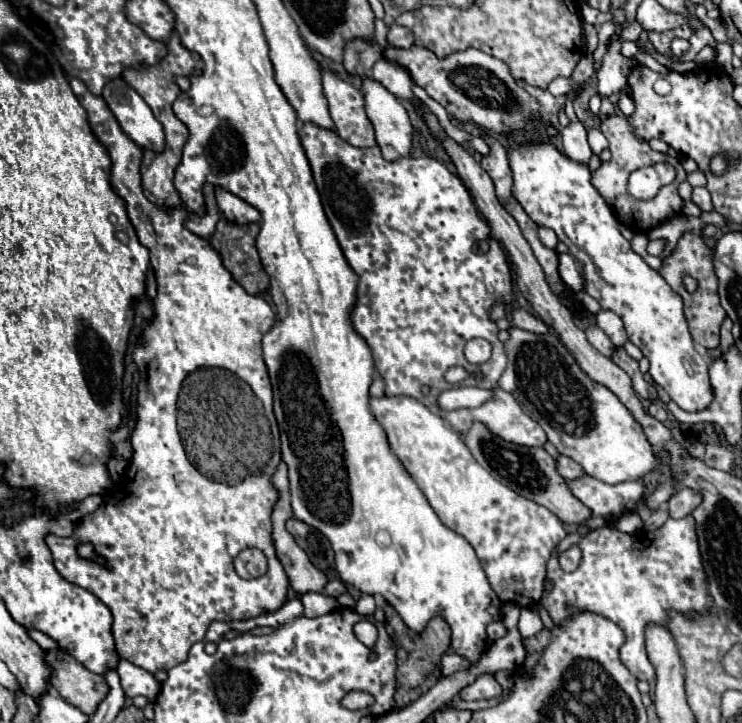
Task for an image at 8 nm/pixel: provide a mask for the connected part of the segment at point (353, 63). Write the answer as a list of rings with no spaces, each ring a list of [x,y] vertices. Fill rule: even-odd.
[[[353,40],[345,46],[345,60],[343,66],[349,76],[369,76],[371,68],[377,60],[383,58],[381,48],[375,42],[365,42],[365,40]]]

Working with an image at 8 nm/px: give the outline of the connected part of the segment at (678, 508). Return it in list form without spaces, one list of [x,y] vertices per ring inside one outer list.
[[[681,488],[675,496],[669,500],[669,516],[671,518],[685,518],[689,516],[697,506],[701,504],[701,494],[697,494],[691,488]]]

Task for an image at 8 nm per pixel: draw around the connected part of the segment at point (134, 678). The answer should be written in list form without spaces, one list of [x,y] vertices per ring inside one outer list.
[[[119,660],[119,666],[117,666],[117,674],[121,678],[121,688],[123,692],[129,696],[129,698],[135,698],[135,696],[145,696],[149,698],[151,702],[157,698],[157,692],[159,692],[159,684],[155,682],[153,674],[139,668],[139,666],[133,666],[129,664],[127,660]]]

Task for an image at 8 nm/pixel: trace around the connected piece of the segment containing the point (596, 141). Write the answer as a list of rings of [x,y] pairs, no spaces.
[[[591,130],[591,132],[589,132],[589,146],[591,146],[593,154],[601,154],[601,152],[609,146],[609,142],[607,142],[607,138],[603,136],[601,130]]]

